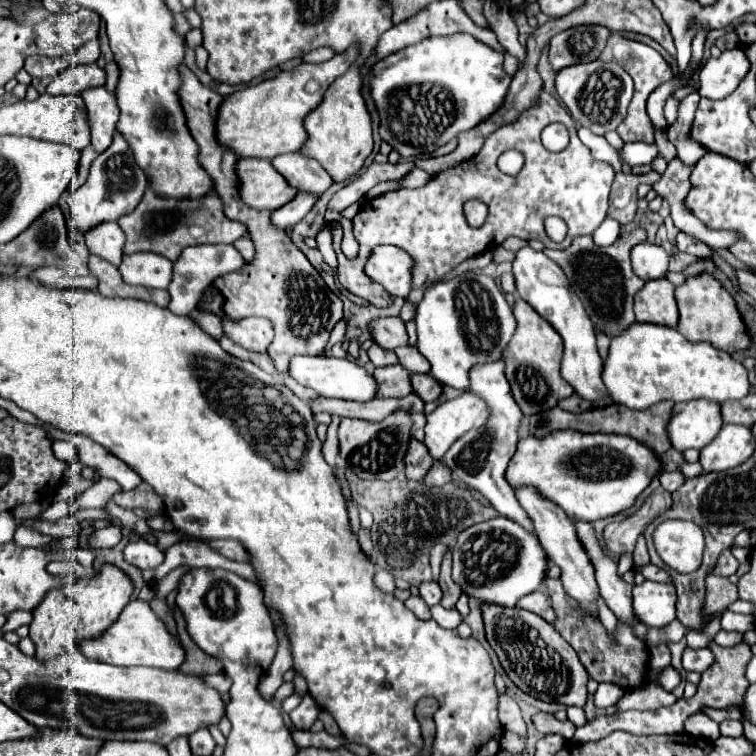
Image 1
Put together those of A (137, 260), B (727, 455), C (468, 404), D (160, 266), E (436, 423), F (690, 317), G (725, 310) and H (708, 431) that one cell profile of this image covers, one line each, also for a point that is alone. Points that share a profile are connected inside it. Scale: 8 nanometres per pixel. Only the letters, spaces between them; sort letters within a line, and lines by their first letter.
A D
B
C E
F G
H

